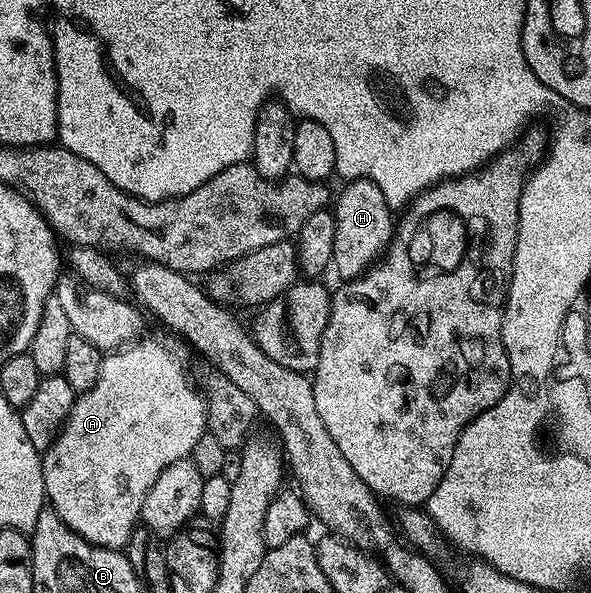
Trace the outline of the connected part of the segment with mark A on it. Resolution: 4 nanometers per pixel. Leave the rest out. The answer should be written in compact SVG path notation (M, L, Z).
M146 336L136 338L130 344L108 351L104 355L101 362L101 374L97 374L97 382L89 391L76 395L75 405L69 410L69 418L63 423L63 429L55 436L55 440L47 447L47 451L42 453L43 481L47 491L46 503L50 511L59 515L61 522L65 522L65 526L69 526L69 530L73 530L81 538L106 548L126 549L127 543L131 540L131 531L140 523L143 503L153 482L157 482L160 474L173 462L188 459L193 446L197 446L197 438L201 438L208 431L207 401L204 400L204 393L200 389L198 392L193 385L187 384L187 356L177 344L179 342L176 339L166 340L163 336Z

